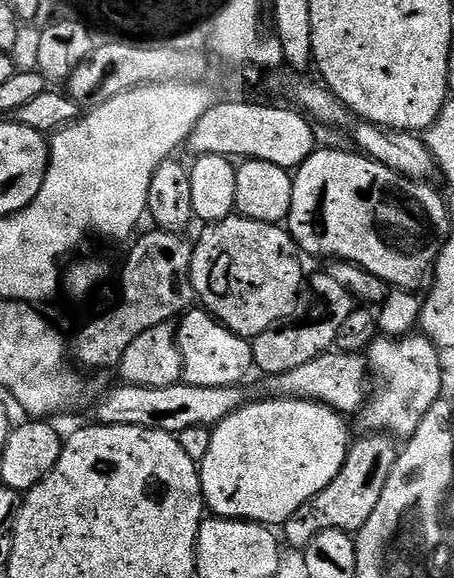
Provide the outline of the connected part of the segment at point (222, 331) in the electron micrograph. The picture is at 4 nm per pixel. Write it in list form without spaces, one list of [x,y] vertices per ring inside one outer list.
[[[189,309],[179,316],[176,340],[182,353],[183,382],[190,385],[235,387],[245,382],[248,370],[253,370],[251,342],[236,335],[203,309]]]

